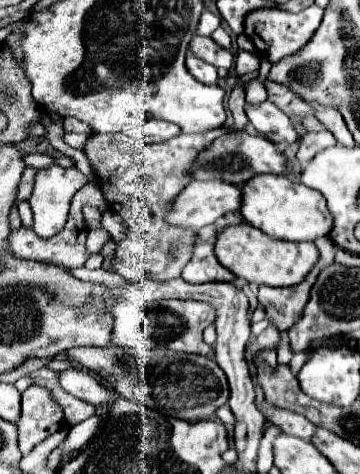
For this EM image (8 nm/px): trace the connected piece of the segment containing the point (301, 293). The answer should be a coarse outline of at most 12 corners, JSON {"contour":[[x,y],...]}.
{"contour":[[318,271],[294,287],[258,287],[258,301],[278,331],[302,317]]}

